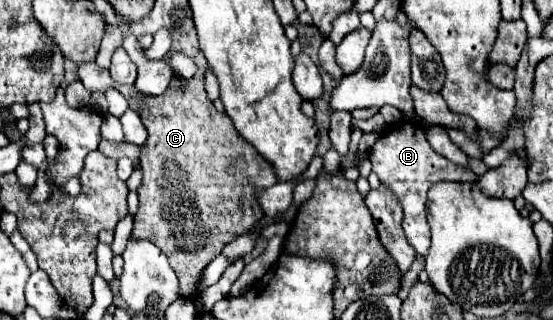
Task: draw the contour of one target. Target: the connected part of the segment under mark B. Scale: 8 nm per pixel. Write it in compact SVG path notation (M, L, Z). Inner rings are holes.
M416 128L416 132L406 134L406 136L382 134L376 140L376 144L368 150L368 158L372 162L372 172L376 172L380 182L396 194L396 198L400 200L400 204L404 208L404 232L406 232L410 246L414 244L414 250L420 256L426 256L428 246L430 246L430 228L426 224L426 206L424 206L428 188L440 180L458 180L458 182L474 184L478 180L478 176L470 168L456 166L450 160L436 154L430 148L428 140L420 128Z

